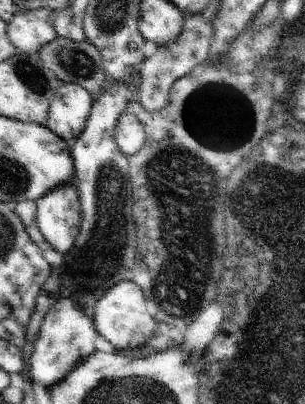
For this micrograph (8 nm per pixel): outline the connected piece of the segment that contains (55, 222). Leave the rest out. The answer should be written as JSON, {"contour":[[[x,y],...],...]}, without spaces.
{"contour":[[[76,183],[55,187],[37,200],[37,225],[55,251],[67,255],[81,231],[81,203]]]}

